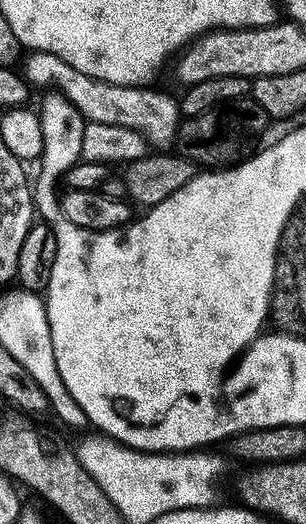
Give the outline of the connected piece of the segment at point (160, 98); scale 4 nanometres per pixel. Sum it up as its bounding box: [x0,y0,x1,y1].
[23,52,183,150]

